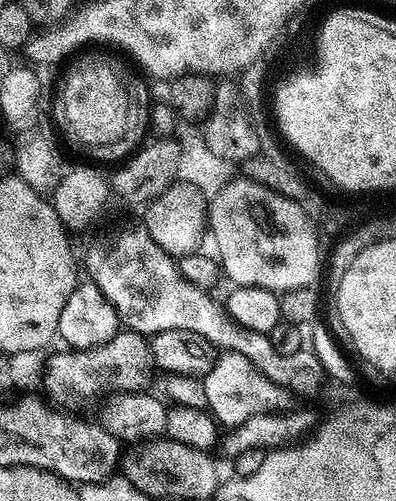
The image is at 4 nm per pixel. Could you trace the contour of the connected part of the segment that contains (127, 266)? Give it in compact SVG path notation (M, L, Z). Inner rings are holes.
M143 226L136 228L120 228L117 232L112 232L109 236L100 236L88 248L88 257L83 257L82 264L88 267L91 283L98 286L98 290L102 290L102 294L106 294L106 298L110 302L110 306L116 308L116 313L120 319L121 325L130 332L142 332L145 337L151 338L154 333L162 330L190 330L190 334L198 334L202 338L206 338L206 342L210 342L213 348L226 352L237 352L246 358L250 358L250 362L254 362L254 366L258 366L258 370L262 370L262 374L266 374L266 378L270 378L270 382L274 382L278 386L282 386L285 390L292 393L293 397L300 396L316 396L324 388L326 383L326 375L323 370L322 363L319 362L314 352L311 350L301 350L298 354L278 354L278 350L274 350L274 342L270 342L268 334L258 334L258 330L246 330L246 326L238 326L238 322L234 322L234 318L230 318L230 314L225 312L223 307L212 297L211 291L198 287L185 279L180 273L179 265L166 254L166 250L162 250L162 246L158 246L158 242L154 242L154 238L150 238L150 234Z

